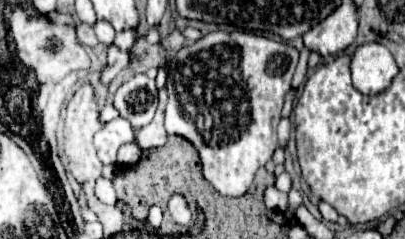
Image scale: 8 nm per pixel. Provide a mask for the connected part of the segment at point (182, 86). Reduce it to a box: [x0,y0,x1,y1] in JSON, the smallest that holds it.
[165,30,297,198]

